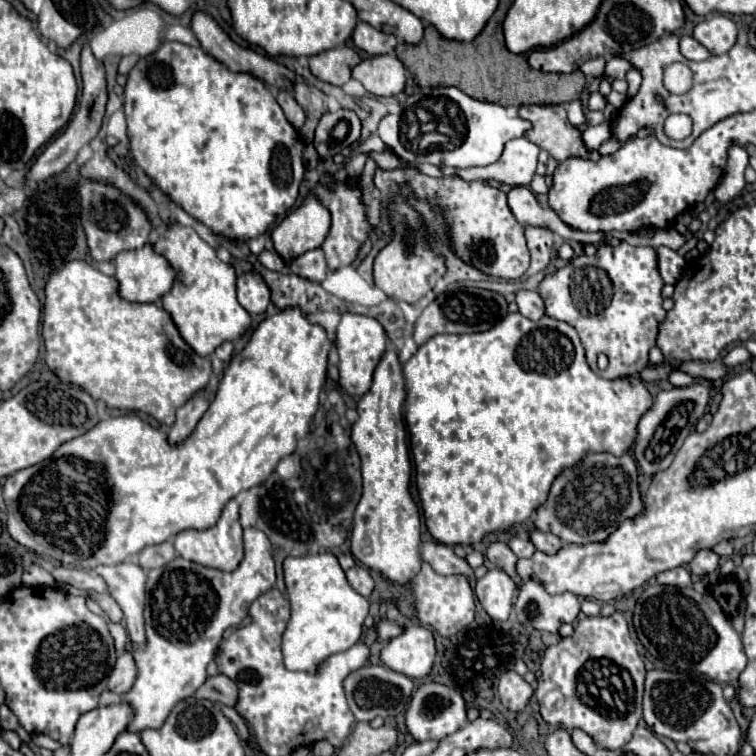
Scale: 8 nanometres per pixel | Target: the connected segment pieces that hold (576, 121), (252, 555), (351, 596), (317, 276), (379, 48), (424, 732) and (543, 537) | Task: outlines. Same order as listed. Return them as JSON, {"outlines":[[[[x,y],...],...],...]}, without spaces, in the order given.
{"outlines":[[[[579,99],[567,103],[565,107],[567,107],[569,121],[571,121],[573,125],[583,125],[583,123],[585,123],[585,111],[583,111],[583,103],[581,103]]],[[[255,527],[243,529],[245,539],[245,557],[239,567],[231,573],[209,569],[187,561],[183,557],[175,557],[169,565],[159,569],[151,569],[147,575],[147,607],[145,607],[145,635],[147,645],[133,651],[137,663],[137,681],[131,691],[125,693],[125,703],[131,705],[133,717],[127,725],[127,731],[143,731],[143,729],[159,729],[165,723],[165,717],[171,713],[177,701],[191,697],[197,687],[201,687],[207,679],[207,665],[213,661],[213,653],[223,639],[223,633],[231,627],[239,627],[247,617],[249,605],[269,589],[275,587],[275,563],[271,553],[271,543]]],[[[333,553],[287,557],[283,561],[291,619],[283,633],[283,659],[291,671],[315,671],[329,655],[353,647],[363,631],[363,621],[369,613],[369,601],[361,597],[345,579]]],[[[311,249],[307,253],[303,253],[301,257],[295,257],[287,269],[303,279],[309,281],[317,281],[321,283],[327,275],[327,263],[325,263],[325,255],[321,249]]],[[[359,21],[353,31],[353,43],[357,49],[369,53],[369,55],[385,55],[391,53],[397,45],[397,39],[393,35],[385,35],[371,25]]],[[[423,683],[413,691],[411,703],[405,711],[405,725],[407,731],[413,735],[415,741],[441,741],[449,733],[455,733],[467,723],[467,703],[463,699],[463,693],[457,687],[441,685],[441,683]]],[[[537,529],[531,533],[531,543],[537,547],[537,551],[549,553],[549,555],[557,553],[563,547],[563,541],[557,535],[543,533],[543,531],[537,531]]]]}

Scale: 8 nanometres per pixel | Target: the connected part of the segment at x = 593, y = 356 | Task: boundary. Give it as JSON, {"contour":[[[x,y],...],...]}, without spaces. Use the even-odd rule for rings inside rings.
{"contour":[[[621,241],[616,247],[603,243],[595,257],[575,257],[563,269],[547,273],[539,285],[539,295],[545,301],[545,313],[549,317],[575,327],[589,367],[605,379],[617,379],[639,375],[649,361],[649,349],[655,345],[659,331],[657,327],[665,319],[661,305],[663,285],[657,267],[657,249],[649,245],[633,247]],[[599,353],[609,357],[605,371],[597,369]]]}

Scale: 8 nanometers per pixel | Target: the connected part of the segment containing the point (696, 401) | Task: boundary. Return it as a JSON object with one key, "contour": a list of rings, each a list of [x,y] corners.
{"contour":[[[693,383],[689,387],[673,387],[669,391],[661,391],[655,397],[655,405],[639,421],[637,441],[633,449],[633,455],[645,473],[657,473],[671,465],[685,437],[695,429],[695,423],[705,413],[709,403],[709,393],[711,393],[711,387],[703,383]]]}

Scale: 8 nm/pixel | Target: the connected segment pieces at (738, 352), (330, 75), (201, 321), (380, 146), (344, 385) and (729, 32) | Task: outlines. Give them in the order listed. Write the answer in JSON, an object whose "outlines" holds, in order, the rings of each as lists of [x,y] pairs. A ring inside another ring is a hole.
{"outlines":[[[[737,345],[737,347],[733,347],[733,349],[723,357],[723,363],[729,365],[729,367],[739,367],[739,365],[747,363],[749,359],[751,359],[749,351],[747,351],[743,345]]],[[[337,47],[309,57],[311,73],[331,85],[341,87],[351,79],[351,69],[361,61],[359,53],[349,47]]],[[[179,223],[171,225],[153,249],[177,271],[177,287],[161,297],[161,305],[171,315],[185,343],[197,355],[207,357],[223,341],[237,341],[249,329],[251,317],[237,301],[233,267],[219,261],[217,251],[209,247],[191,227],[183,227]]],[[[373,133],[373,135],[357,149],[357,153],[367,153],[367,151],[387,151],[387,145]]],[[[343,313],[335,333],[335,349],[339,353],[339,387],[349,395],[365,395],[371,387],[373,369],[387,349],[387,333],[373,317]]],[[[721,13],[705,17],[693,31],[693,37],[711,53],[711,55],[723,55],[727,53],[737,39],[737,27],[735,23]]]]}

